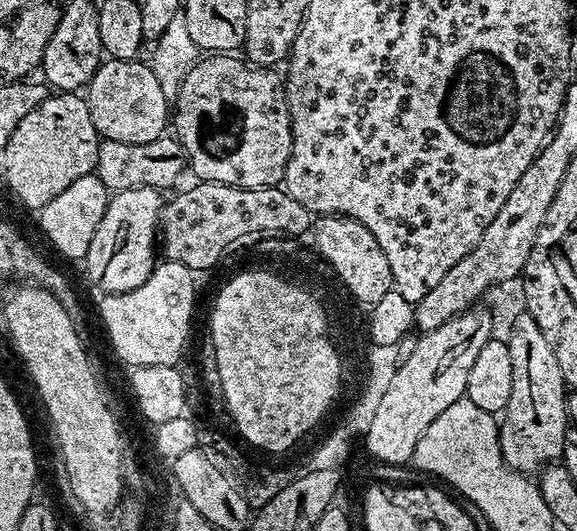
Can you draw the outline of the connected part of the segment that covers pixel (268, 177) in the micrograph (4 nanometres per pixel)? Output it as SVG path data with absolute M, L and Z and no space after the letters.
M208 55L196 62L196 65L186 75L186 79L180 88L180 94L174 99L174 136L184 149L187 168L201 182L213 181L219 185L236 185L240 189L267 189L276 187L283 182L286 163L290 159L290 147L292 146L292 124L290 123L290 111L288 100L284 94L284 82L281 74L276 74L268 67L253 67L243 60L235 61L232 55Z

